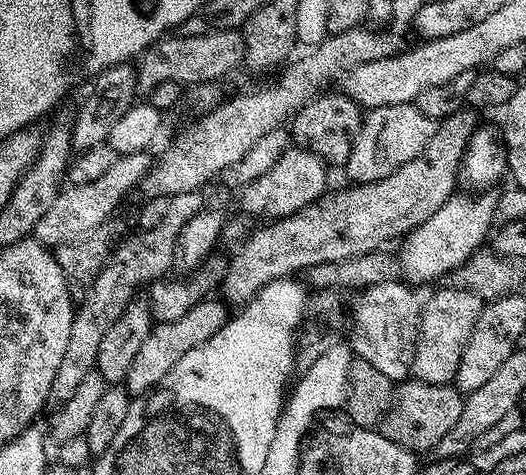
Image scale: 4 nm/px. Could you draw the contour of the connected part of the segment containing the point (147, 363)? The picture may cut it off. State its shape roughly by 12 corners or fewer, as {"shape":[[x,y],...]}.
{"shape":[[202,300],[179,320],[152,325],[129,367],[128,394],[160,385],[185,352],[229,317]]}

